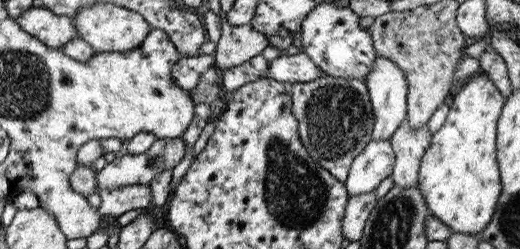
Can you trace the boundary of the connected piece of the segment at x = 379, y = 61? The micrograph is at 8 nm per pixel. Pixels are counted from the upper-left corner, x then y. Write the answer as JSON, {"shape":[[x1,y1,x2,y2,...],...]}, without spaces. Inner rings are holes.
{"shape":[[376,56,365,82,374,113,372,140,389,140,395,130,407,120,408,83,405,72,393,60]]}

